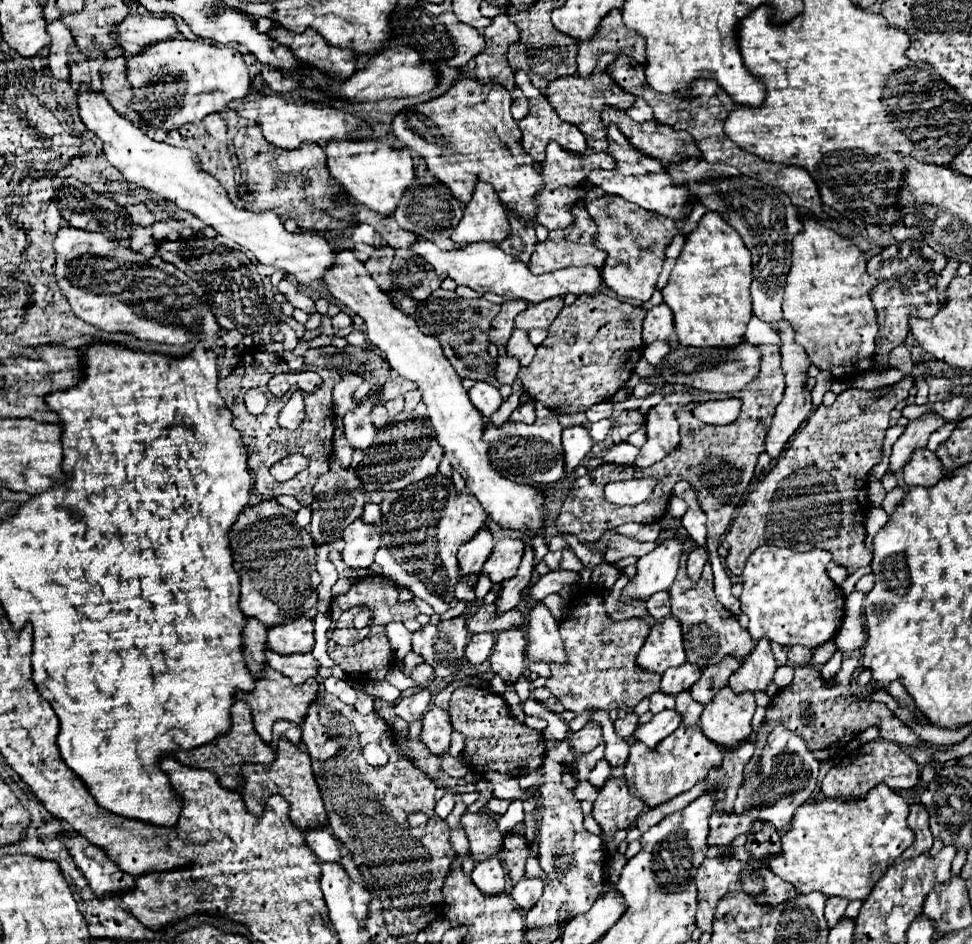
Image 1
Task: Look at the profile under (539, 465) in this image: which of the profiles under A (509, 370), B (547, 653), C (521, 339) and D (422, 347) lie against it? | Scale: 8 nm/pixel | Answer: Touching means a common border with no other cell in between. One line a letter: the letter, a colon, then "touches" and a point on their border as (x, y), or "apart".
A: apart
B: apart
C: apart
D: touches (498, 469)

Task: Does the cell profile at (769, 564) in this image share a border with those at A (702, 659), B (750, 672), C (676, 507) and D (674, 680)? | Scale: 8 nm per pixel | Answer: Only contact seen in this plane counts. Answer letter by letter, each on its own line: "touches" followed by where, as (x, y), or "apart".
A: touches (750, 635)
B: touches (763, 638)
C: apart
D: apart

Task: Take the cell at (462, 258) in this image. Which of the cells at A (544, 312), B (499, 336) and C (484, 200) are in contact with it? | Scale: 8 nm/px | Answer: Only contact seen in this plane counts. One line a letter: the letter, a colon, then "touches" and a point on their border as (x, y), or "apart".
A: touches (545, 300)
B: touches (517, 299)
C: touches (481, 242)

